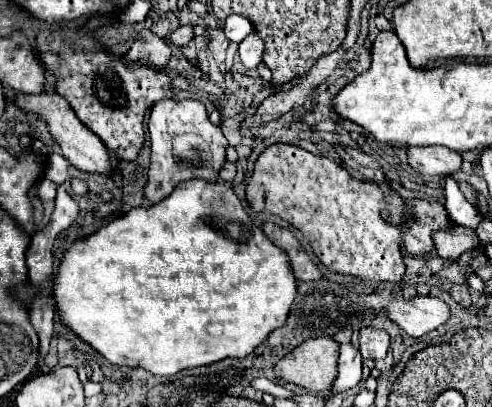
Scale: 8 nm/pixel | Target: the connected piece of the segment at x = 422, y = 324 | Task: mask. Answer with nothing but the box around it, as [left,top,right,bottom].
[388,297,450,337]

